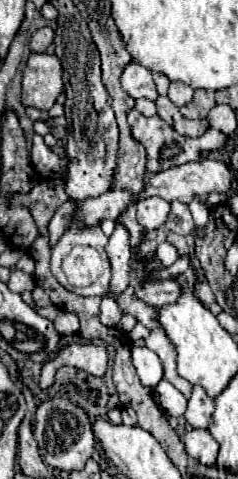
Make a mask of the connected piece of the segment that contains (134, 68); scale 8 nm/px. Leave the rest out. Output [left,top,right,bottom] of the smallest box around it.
[121,63,157,101]

